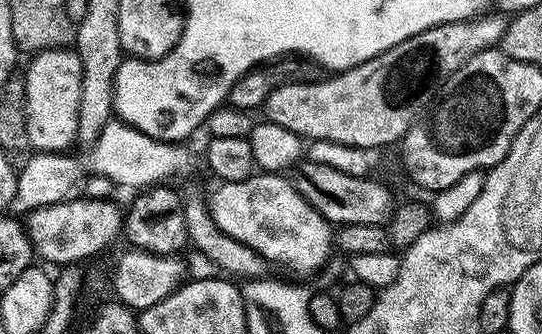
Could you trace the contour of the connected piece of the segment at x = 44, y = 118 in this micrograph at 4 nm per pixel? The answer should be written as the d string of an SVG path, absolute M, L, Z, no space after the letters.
M59 48L57 50L39 50L37 54L33 55L29 59L30 63L26 66L26 75L24 75L24 81L26 84L26 135L30 141L29 149L34 152L40 153L56 153L61 154L69 151L70 145L75 145L78 137L78 108L80 106L81 96L81 60L74 48Z

